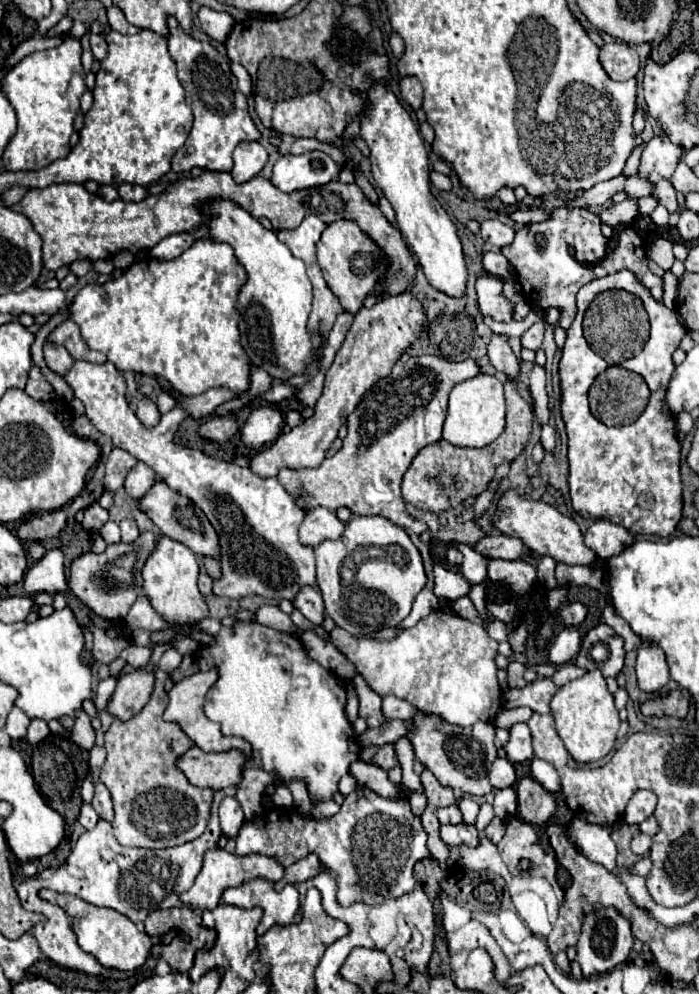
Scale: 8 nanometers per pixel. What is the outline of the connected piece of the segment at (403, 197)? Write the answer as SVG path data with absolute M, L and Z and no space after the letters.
M381 85L371 87L369 101L373 103L373 109L367 119L361 121L361 135L371 149L369 159L373 179L393 205L397 215L397 227L403 233L403 239L409 249L417 255L419 265L423 267L423 273L429 283L449 297L463 297L467 287L463 247L455 223L449 219L447 211L431 193L429 161L417 123L401 107L397 97Z

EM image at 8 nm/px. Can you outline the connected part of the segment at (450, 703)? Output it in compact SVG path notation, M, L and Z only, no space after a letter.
M433 611L391 641L359 639L339 627L329 635L333 645L355 665L379 697L395 695L413 703L417 709L437 713L441 719L463 727L475 721L493 721L503 707L503 691L495 665L497 641L481 625L455 613Z

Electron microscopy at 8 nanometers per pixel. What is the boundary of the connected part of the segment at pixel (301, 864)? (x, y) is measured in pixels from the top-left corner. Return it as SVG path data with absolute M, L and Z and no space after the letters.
M307 855L305 859L301 859L301 861L297 861L297 863L293 863L291 867L285 869L283 879L275 883L275 889L281 891L281 887L285 887L285 885L303 883L303 881L315 877L319 871L321 871L321 867L319 867L319 859L317 859L317 855Z

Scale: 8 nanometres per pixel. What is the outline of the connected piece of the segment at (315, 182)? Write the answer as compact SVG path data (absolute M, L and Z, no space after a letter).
M309 151L303 155L287 153L273 165L271 183L283 193L311 189L335 181L341 171L337 167L339 165L323 151Z

